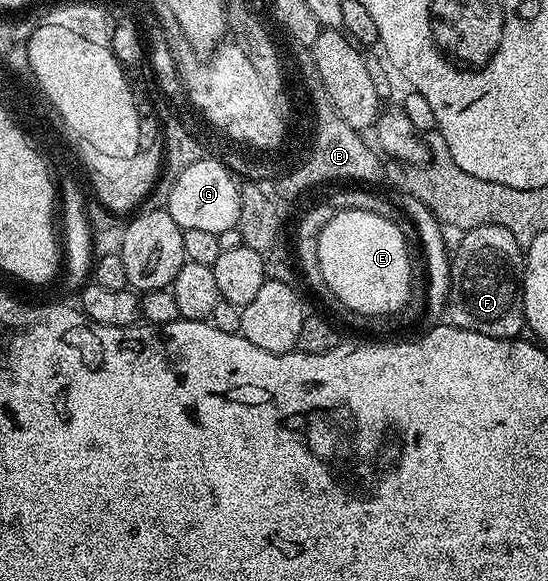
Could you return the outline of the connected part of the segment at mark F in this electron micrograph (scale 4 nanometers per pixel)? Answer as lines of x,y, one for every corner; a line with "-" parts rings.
483,225
467,230
464,237
450,253
451,269
449,277
452,280
449,289
449,301
446,317
451,324
460,329
474,331
478,335
490,335
491,337
507,337
516,339
525,332
523,283
525,254
519,241
506,231
506,227
497,225

